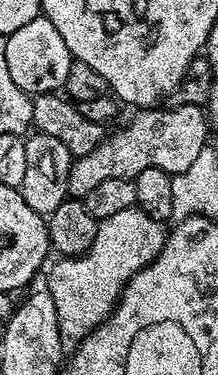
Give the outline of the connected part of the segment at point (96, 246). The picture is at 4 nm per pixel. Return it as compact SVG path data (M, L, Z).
M132 206L100 219L94 243L80 257L58 257L58 262L48 267L47 289L51 300L55 300L62 339L80 340L106 321L131 276L157 259L166 237L166 231L161 231L155 219Z

